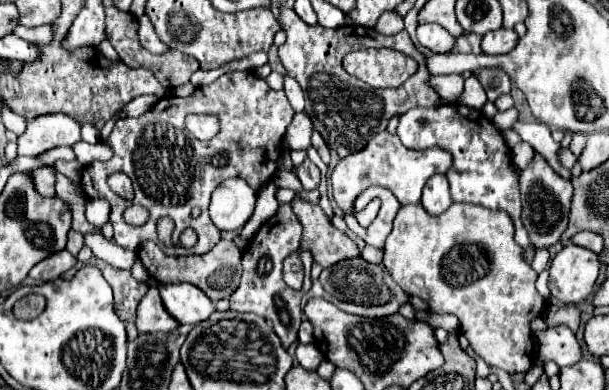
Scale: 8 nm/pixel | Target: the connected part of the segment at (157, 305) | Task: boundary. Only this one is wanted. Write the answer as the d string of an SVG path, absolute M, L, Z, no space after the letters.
M151 286L145 298L137 306L137 330L139 332L171 332L177 326L179 324L163 308L157 286Z

